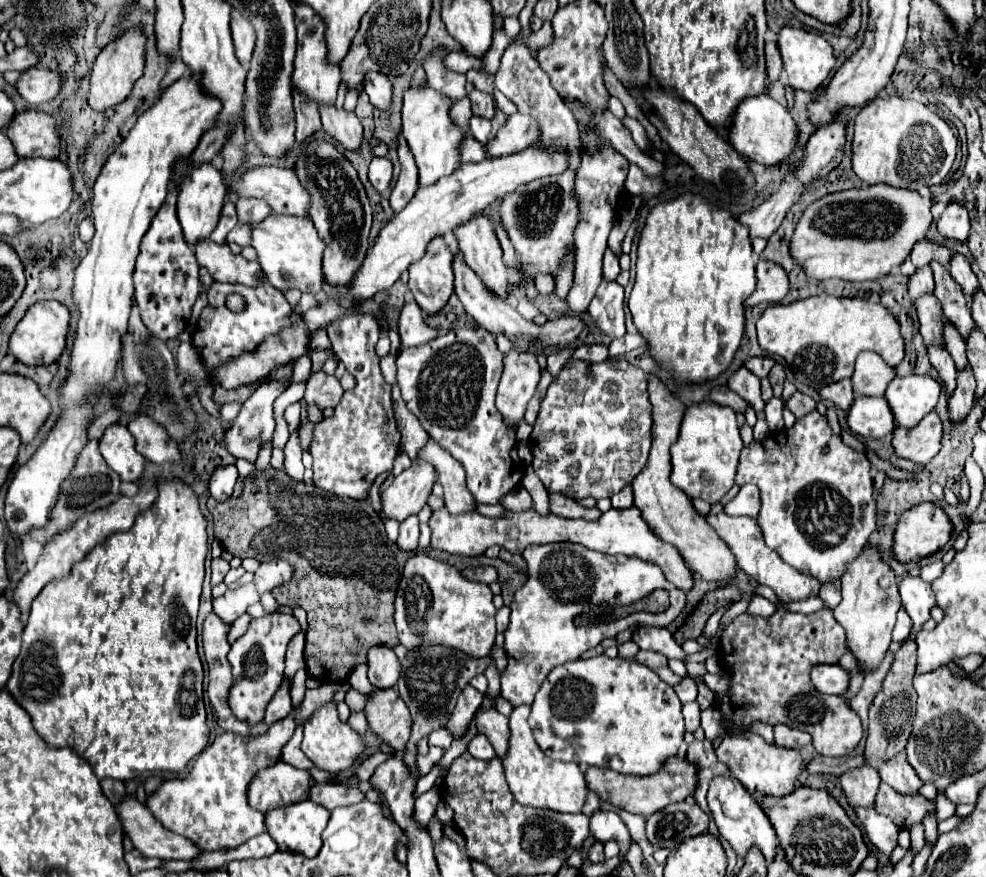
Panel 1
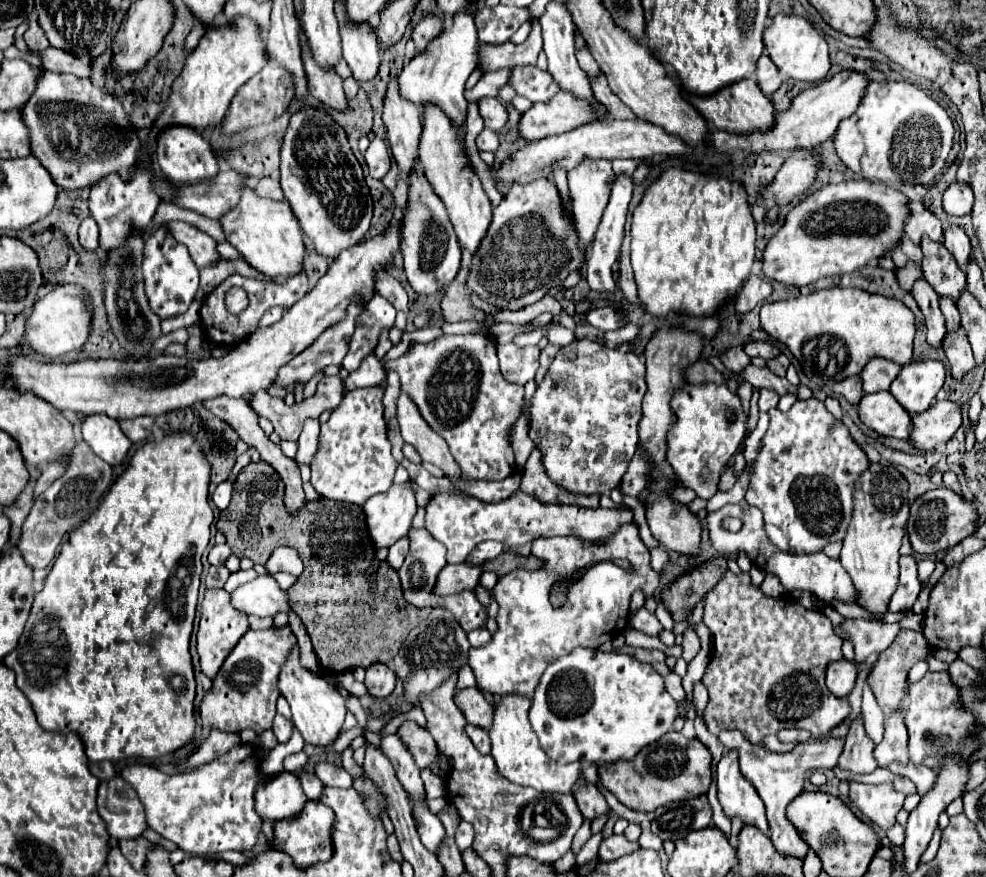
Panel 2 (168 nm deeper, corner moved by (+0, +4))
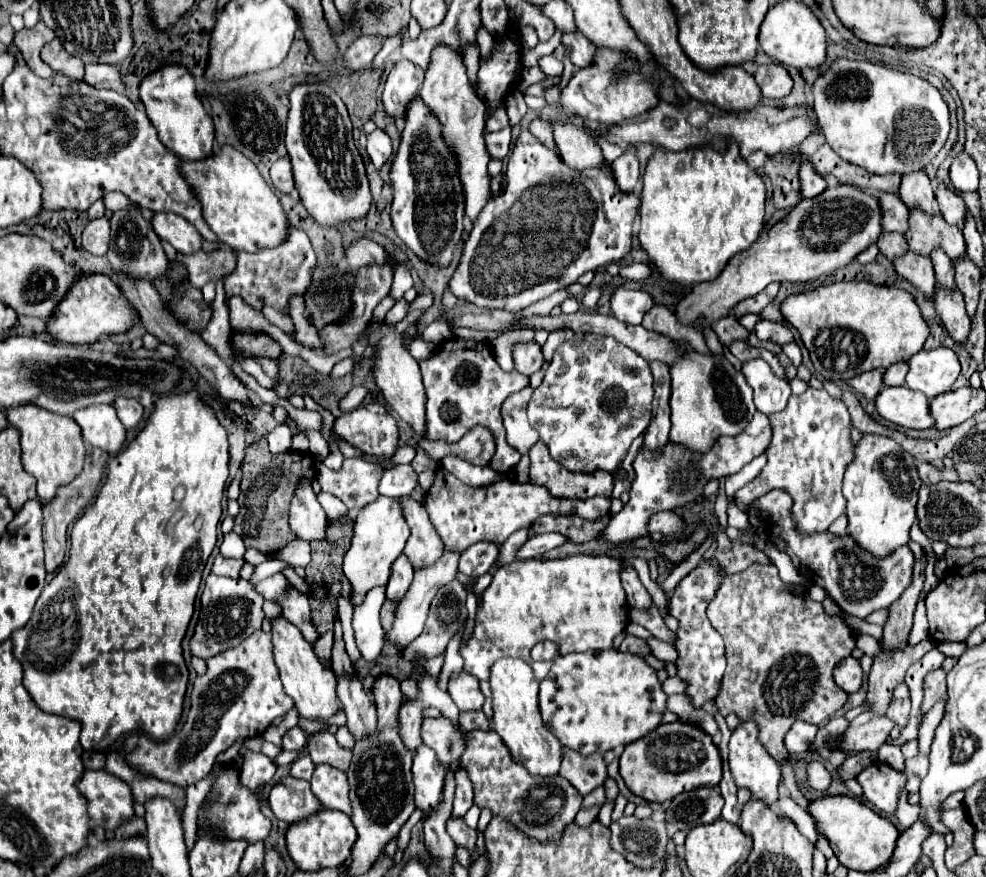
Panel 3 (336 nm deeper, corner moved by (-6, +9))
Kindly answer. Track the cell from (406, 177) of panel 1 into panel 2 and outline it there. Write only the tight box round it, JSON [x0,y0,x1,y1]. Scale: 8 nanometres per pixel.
[383,79,421,179]

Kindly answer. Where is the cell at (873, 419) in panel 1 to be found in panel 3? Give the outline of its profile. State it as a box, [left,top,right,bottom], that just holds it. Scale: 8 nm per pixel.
[875,386,933,430]

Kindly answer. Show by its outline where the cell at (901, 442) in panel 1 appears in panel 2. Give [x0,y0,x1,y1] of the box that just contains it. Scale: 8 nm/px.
[909,401,961,451]

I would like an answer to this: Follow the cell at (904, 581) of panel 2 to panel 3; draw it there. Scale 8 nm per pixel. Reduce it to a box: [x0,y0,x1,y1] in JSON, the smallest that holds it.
[747,492,915,618]

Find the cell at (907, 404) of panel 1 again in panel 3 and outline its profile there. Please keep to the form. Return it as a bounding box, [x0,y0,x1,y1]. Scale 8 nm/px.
[905,348,959,400]

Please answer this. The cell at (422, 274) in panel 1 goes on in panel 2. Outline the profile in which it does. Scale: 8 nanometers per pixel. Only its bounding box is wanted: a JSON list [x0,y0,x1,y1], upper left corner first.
[401,171,461,295]

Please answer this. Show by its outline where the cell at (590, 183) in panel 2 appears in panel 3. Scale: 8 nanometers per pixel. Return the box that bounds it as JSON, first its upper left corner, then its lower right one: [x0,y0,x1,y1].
[553,122,607,172]

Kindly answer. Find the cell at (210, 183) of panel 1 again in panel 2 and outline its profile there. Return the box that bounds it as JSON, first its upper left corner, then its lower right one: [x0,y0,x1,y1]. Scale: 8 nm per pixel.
[157,125,219,185]

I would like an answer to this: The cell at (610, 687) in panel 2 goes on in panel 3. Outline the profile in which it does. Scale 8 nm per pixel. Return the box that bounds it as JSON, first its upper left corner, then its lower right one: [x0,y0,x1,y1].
[531,640,667,756]

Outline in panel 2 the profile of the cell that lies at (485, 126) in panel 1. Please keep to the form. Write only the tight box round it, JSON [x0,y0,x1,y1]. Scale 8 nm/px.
[477,129,499,153]

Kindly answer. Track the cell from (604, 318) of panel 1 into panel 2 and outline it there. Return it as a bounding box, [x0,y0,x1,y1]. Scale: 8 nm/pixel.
[585,175,633,291]

